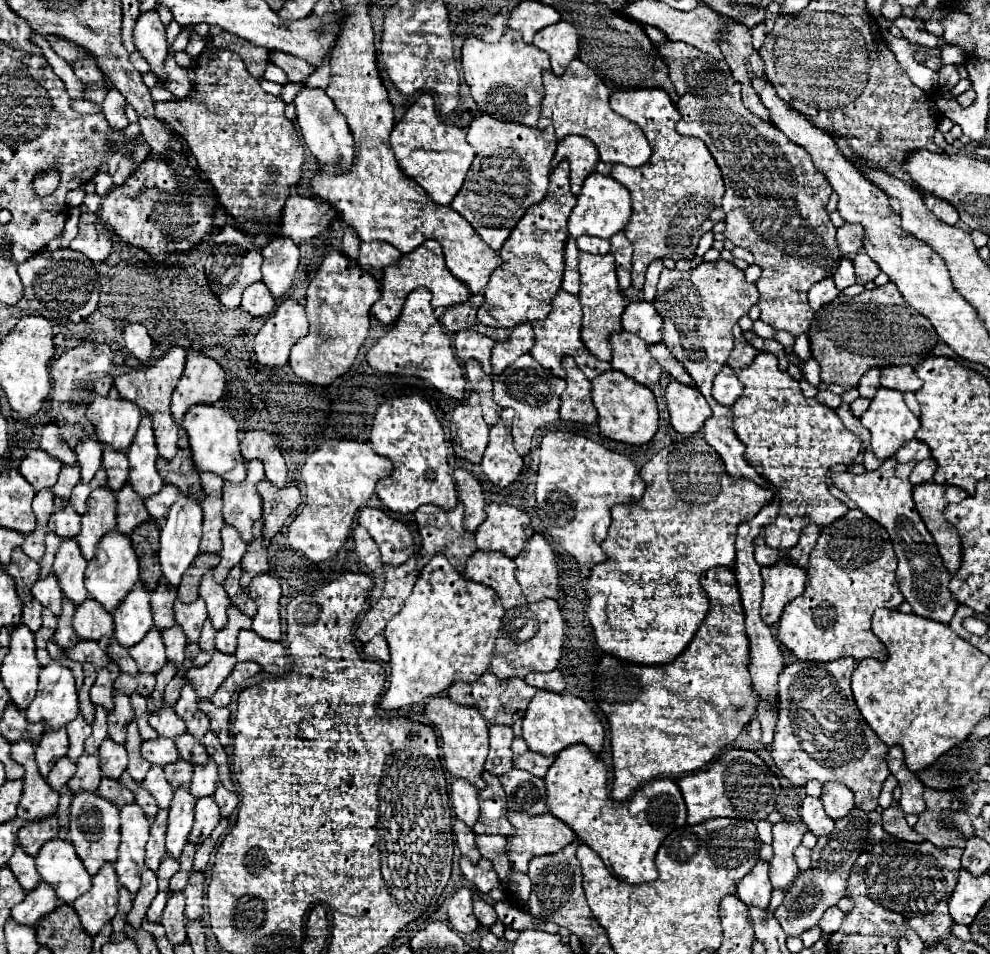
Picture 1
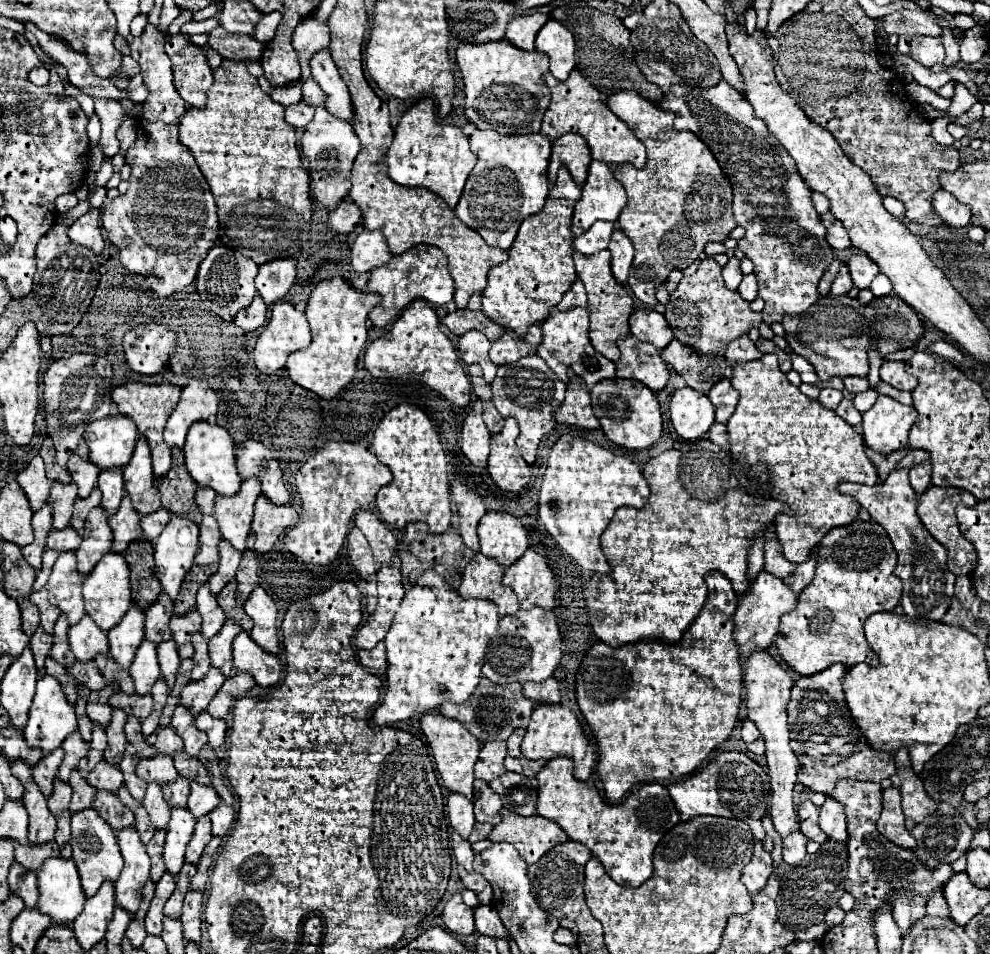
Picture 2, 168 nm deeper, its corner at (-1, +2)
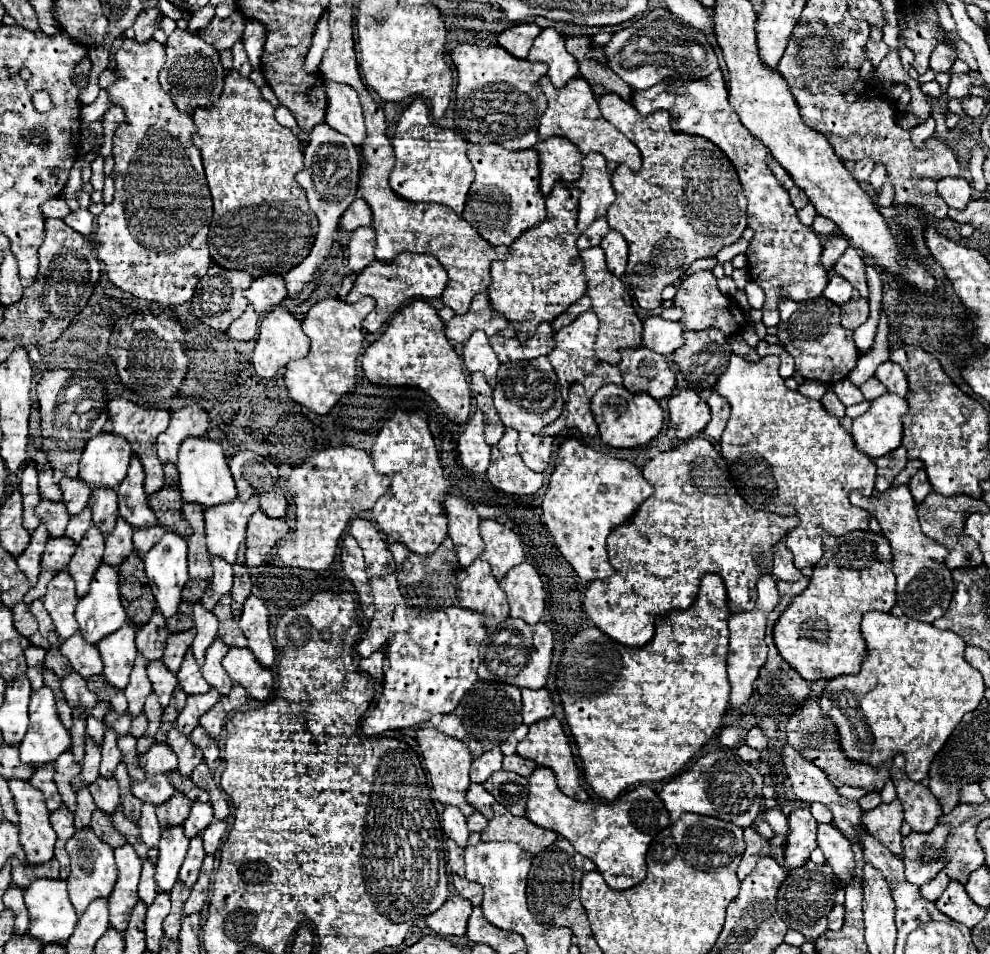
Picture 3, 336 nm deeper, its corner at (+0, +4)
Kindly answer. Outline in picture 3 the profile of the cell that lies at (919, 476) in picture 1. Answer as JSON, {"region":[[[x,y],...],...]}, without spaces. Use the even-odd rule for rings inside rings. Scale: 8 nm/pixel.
{"region":[[[919,470],[919,472],[911,478],[911,482],[909,482],[909,490],[911,490],[913,500],[915,500],[917,504],[919,504],[919,502],[923,502],[923,500],[925,500],[925,496],[933,492],[933,488],[931,488],[931,484],[929,484],[929,480],[927,480],[925,470]]]}

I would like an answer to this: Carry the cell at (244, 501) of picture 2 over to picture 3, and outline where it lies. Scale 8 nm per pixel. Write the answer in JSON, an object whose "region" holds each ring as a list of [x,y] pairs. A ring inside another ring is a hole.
{"region":[[[239,498],[229,502],[229,504],[221,504],[221,506],[211,506],[205,508],[203,518],[205,518],[205,542],[207,542],[207,550],[211,556],[219,556],[229,564],[235,564],[235,556],[239,550],[239,544],[245,540],[245,530],[247,530],[247,520],[259,510],[259,498],[249,498],[247,502],[241,502]]]}

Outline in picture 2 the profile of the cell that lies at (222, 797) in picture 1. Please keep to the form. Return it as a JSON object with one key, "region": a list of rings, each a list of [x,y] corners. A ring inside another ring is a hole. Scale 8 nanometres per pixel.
{"region":[[[222,802],[222,804],[210,814],[210,818],[212,818],[212,834],[214,834],[214,836],[226,836],[226,834],[230,832],[230,828],[232,828],[234,816],[236,816],[234,808]]]}

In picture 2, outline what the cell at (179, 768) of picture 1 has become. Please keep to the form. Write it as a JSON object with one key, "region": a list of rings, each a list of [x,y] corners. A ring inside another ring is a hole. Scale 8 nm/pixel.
{"region":[[[178,776],[178,780],[164,784],[162,792],[170,806],[186,806],[186,800],[190,794],[190,780],[186,780],[184,776]]]}

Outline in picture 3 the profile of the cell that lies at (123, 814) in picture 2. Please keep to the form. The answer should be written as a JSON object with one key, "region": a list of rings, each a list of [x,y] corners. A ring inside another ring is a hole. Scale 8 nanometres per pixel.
{"region":[[[95,810],[93,812],[93,818],[91,818],[91,830],[109,846],[117,848],[117,846],[123,846],[125,844],[125,838],[113,828],[113,822],[107,814],[103,814],[101,810]]]}

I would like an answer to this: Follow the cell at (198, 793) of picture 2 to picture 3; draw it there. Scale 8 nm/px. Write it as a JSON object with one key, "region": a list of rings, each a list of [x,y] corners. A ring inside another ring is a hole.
{"region":[[[195,802],[193,808],[191,808],[189,818],[187,818],[185,824],[183,824],[185,836],[187,836],[189,840],[195,838],[195,836],[199,836],[211,822],[213,822],[213,808],[211,808],[209,804]]]}

